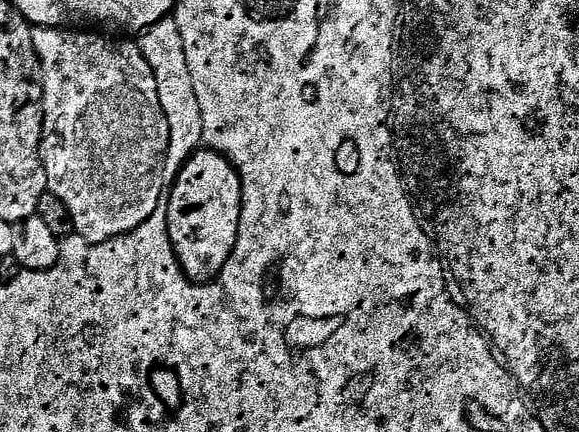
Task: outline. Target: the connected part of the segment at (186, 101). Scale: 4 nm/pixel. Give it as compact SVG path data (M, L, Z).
M164 16L154 24L150 24L148 28L139 32L136 40L141 53L148 59L148 65L152 67L156 76L160 105L165 118L169 121L169 143L162 175L159 177L158 200L155 202L159 209L154 211L144 223L125 234L130 237L130 253L138 253L138 281L184 281L188 276L176 259L171 237L164 226L164 213L161 208L170 201L170 187L174 184L183 163L191 154L197 152L203 142L202 113L194 94L192 76L188 71L182 35L177 29L174 17Z

